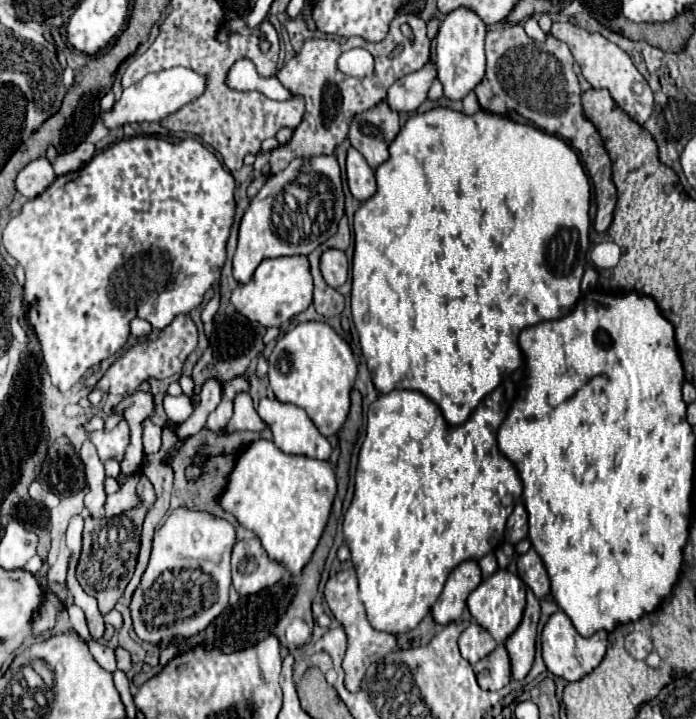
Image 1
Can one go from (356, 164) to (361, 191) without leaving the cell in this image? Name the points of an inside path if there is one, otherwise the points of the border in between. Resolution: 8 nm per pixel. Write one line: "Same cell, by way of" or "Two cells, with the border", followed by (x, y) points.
Same cell, by way of (361, 175)

